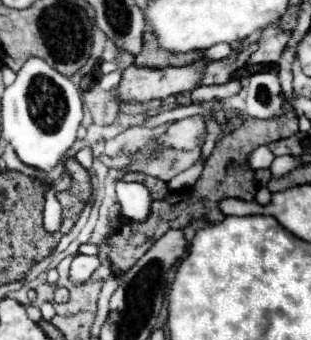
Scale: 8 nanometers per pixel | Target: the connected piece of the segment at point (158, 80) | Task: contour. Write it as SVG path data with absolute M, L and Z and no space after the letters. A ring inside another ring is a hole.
M219 43L219 45L213 45L211 49L203 51L203 53L211 53L211 57L203 57L199 61L193 61L191 65L183 65L183 67L167 67L167 69L143 69L143 67L137 67L137 65L131 65L123 71L123 79L121 79L121 85L119 89L115 91L123 101L149 101L149 99L165 99L169 95L179 95L183 91L191 91L195 87L201 85L201 79L203 79L203 65L205 65L205 59L211 59L211 61L221 61L221 59L227 59L231 55L231 47L225 45L225 43Z

